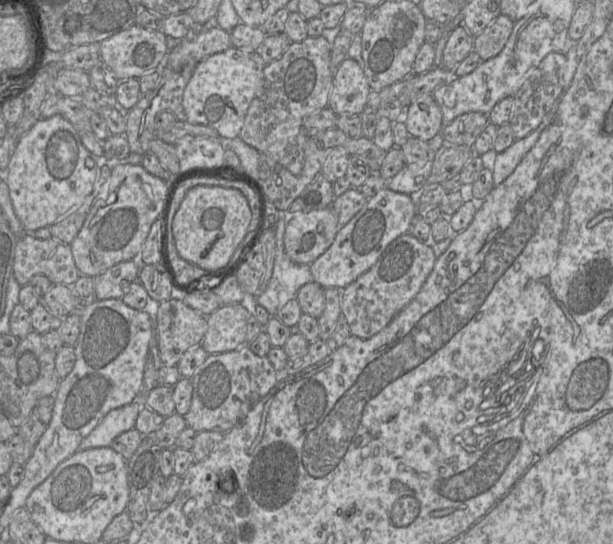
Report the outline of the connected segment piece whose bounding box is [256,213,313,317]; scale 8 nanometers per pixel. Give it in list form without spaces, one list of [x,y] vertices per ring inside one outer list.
[[[282,213],[274,227],[276,250],[272,277],[265,291],[256,298],[257,304],[264,307],[271,317],[296,298],[302,286],[313,281],[310,265],[294,263],[286,255],[284,233],[288,217]]]

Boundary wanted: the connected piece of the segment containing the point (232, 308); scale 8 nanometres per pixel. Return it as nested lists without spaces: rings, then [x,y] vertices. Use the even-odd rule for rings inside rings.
[[[241,303],[222,305],[207,316],[208,329],[201,342],[209,354],[230,352],[245,345],[249,311]]]

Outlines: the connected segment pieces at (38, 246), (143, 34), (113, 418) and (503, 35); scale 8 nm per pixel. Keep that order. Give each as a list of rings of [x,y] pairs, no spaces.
[[[32,233],[18,238],[13,275],[20,286],[35,275],[46,276],[52,284],[72,286],[80,276],[71,247],[53,238],[38,239]]]
[[[134,24],[100,43],[100,59],[120,80],[139,79],[144,74],[162,67],[168,54],[167,36],[161,31],[154,31]]]
[[[135,400],[130,404],[108,412],[96,428],[79,444],[77,451],[110,446],[120,434],[135,428],[143,403]]]
[[[500,14],[481,34],[474,37],[473,51],[483,61],[497,56],[504,48],[513,30],[514,23],[507,15]]]

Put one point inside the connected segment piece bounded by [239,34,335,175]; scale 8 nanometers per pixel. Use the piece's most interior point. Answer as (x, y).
(299, 83)

